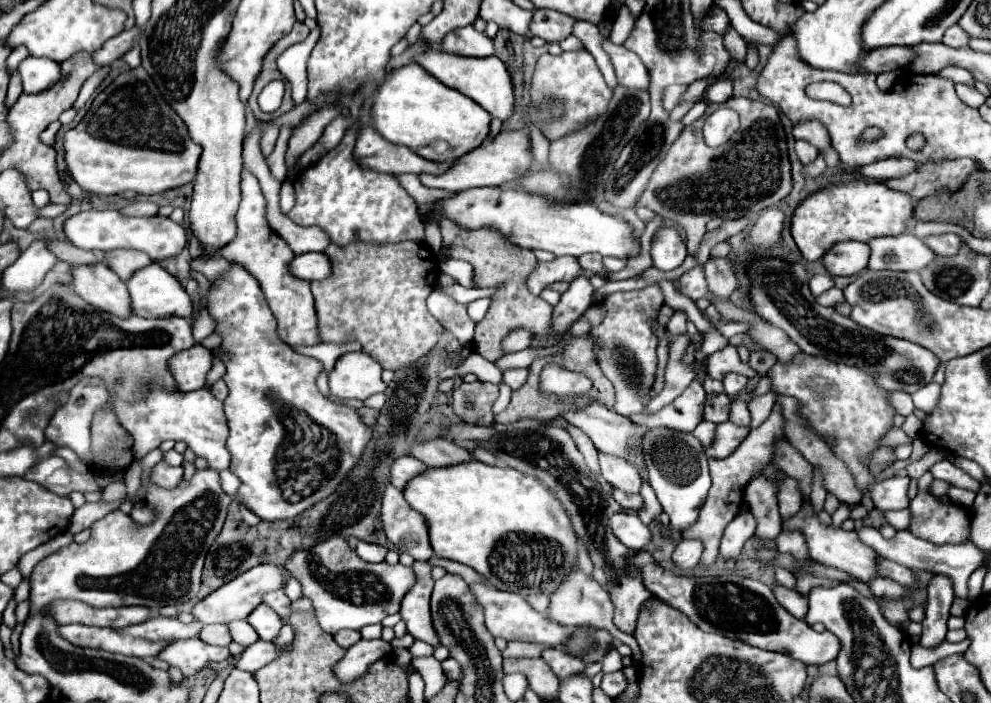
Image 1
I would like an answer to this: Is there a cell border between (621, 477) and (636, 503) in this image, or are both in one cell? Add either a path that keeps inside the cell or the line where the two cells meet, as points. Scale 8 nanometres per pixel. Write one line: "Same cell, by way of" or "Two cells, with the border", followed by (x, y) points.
Two cells, with the border (613, 489), (621, 490), (624, 494), (639, 495)

